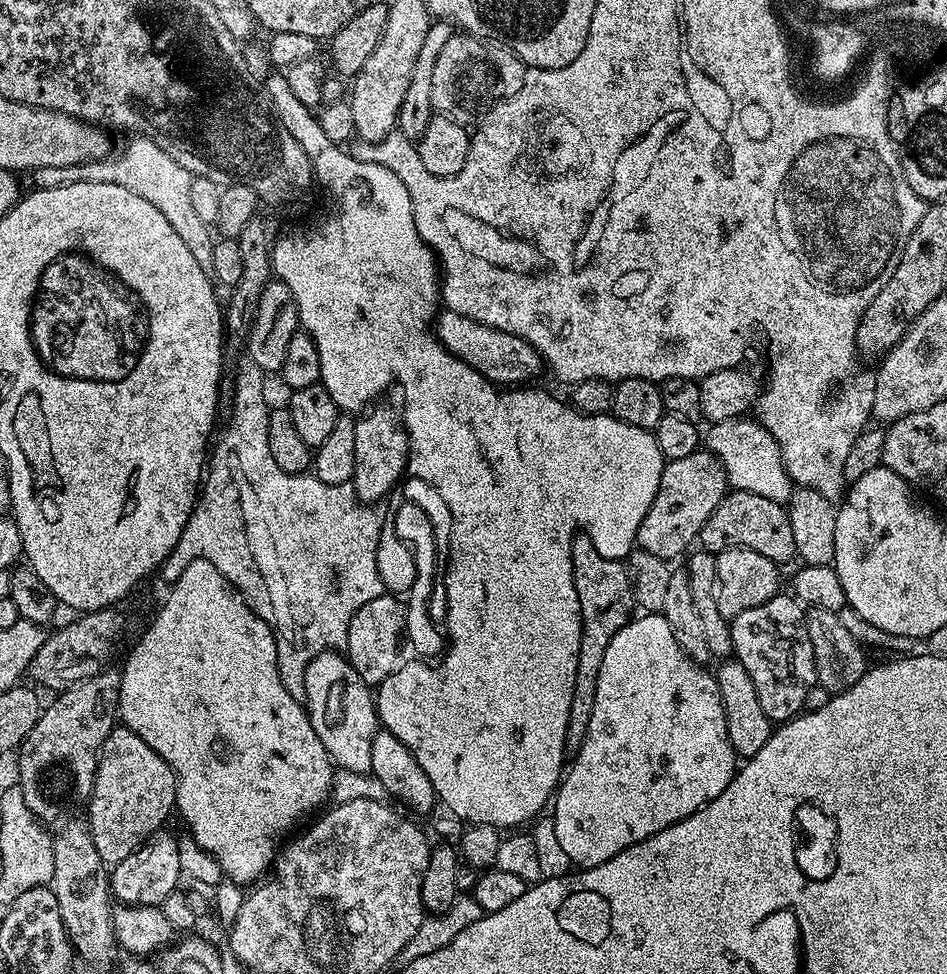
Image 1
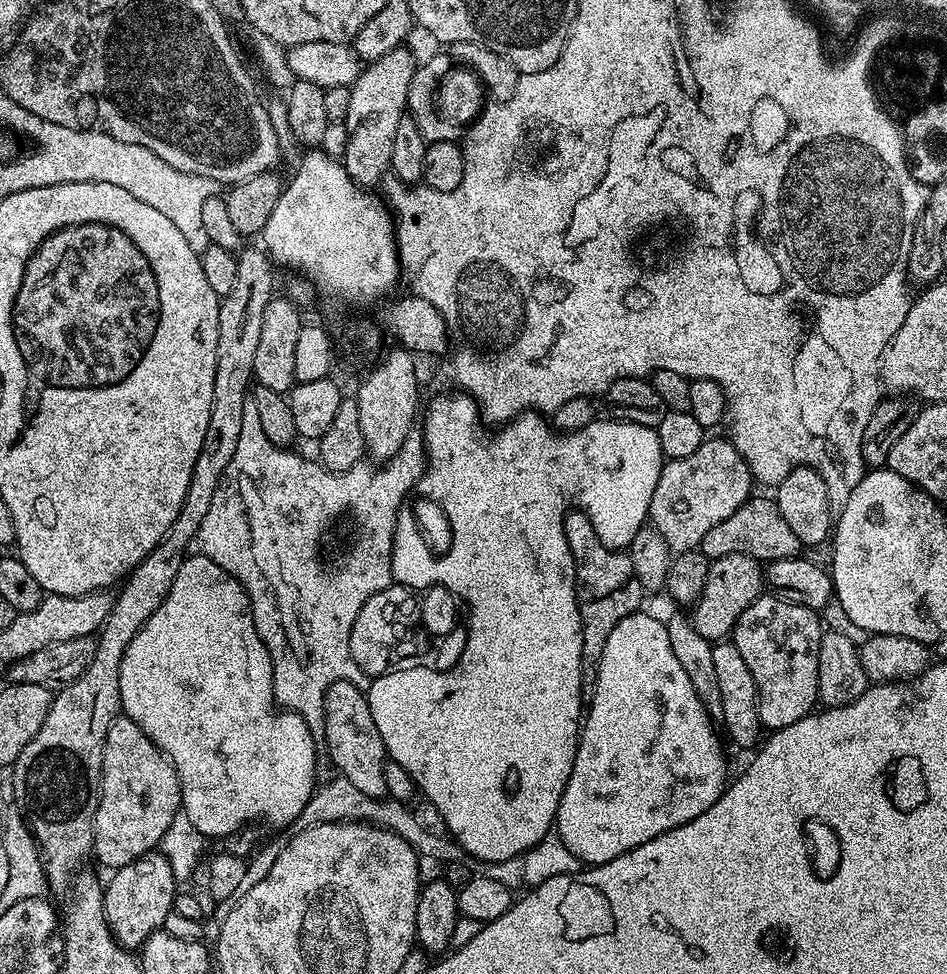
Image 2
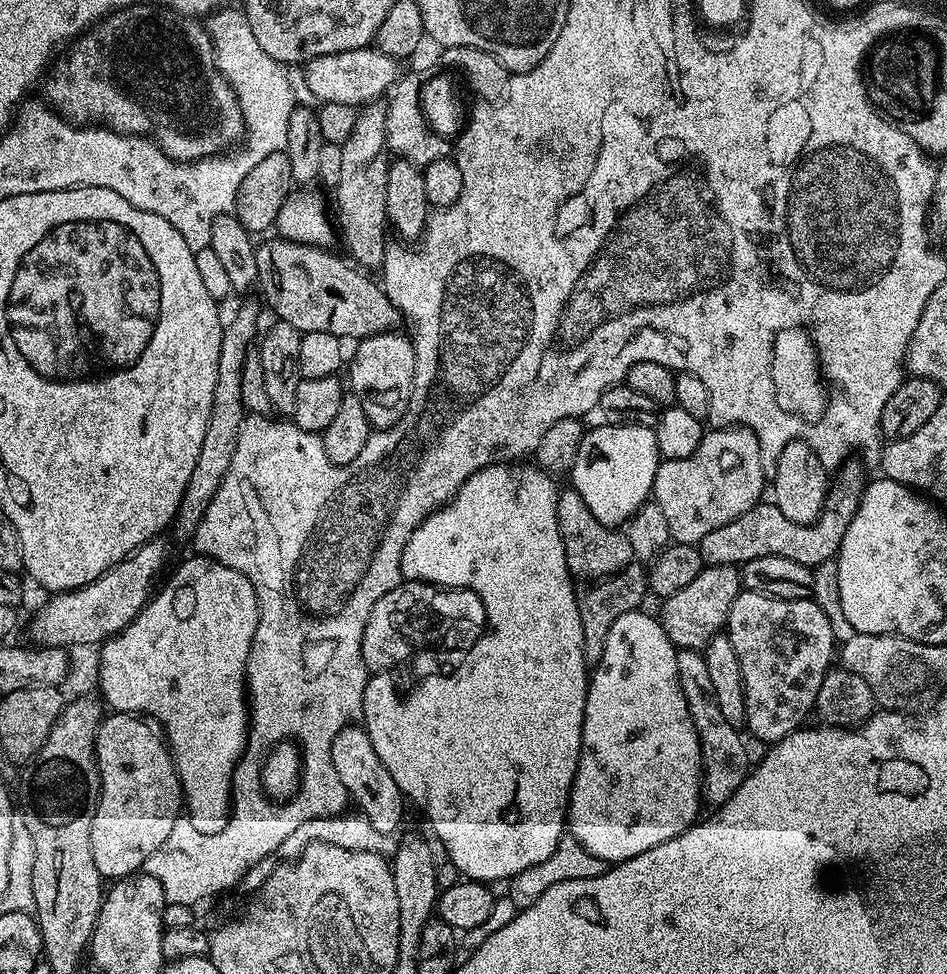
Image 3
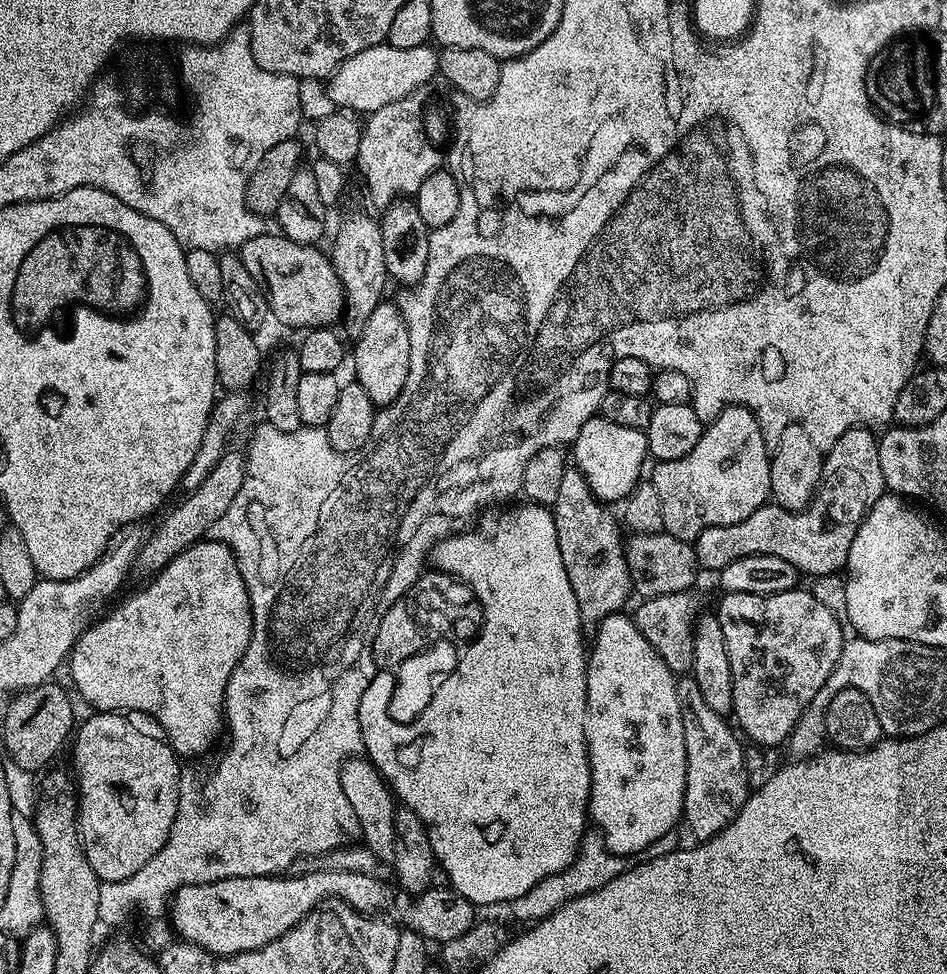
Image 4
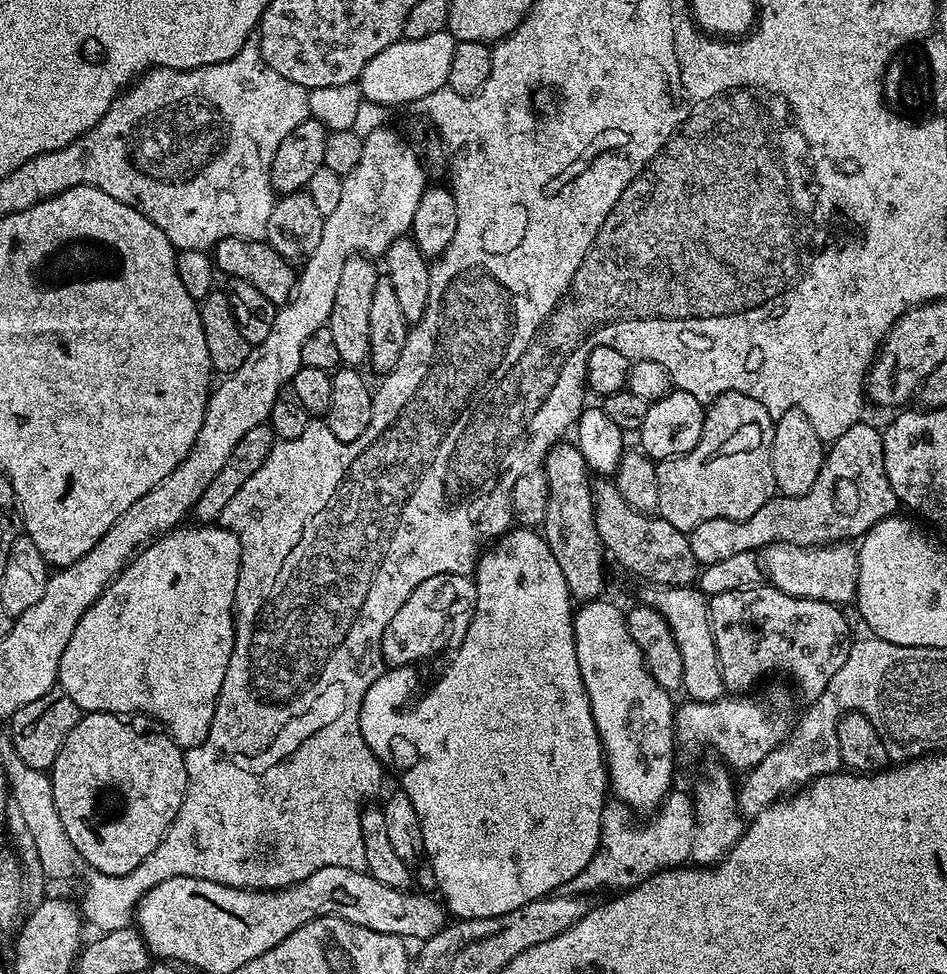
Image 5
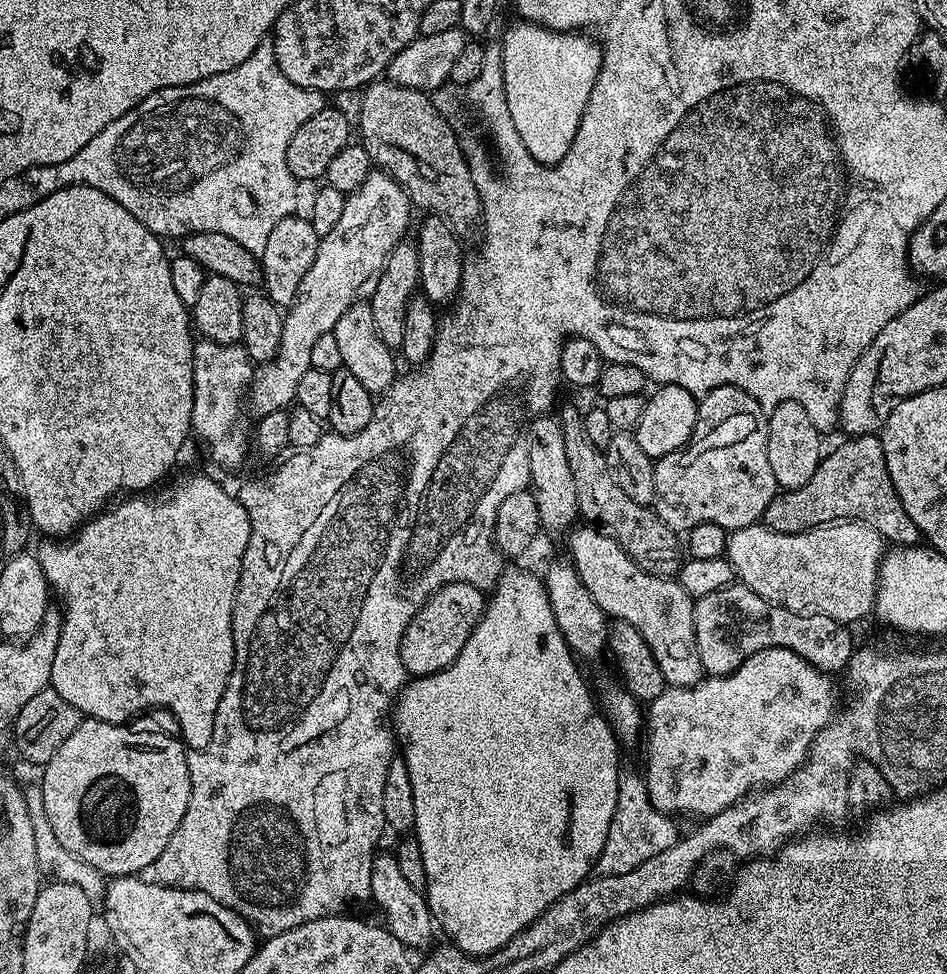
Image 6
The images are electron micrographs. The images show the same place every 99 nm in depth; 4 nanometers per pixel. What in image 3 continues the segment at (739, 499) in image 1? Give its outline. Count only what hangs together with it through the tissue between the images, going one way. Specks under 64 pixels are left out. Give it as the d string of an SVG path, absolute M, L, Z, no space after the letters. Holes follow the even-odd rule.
M761 502L756 504L746 514L734 518L734 522L726 522L726 526L718 526L718 530L710 530L706 538L699 542L700 556L705 565L709 564L731 564L733 566L742 566L754 558L766 558L767 556L777 556L778 558L790 558L790 562L802 562L802 566L816 570L819 564L824 564L833 559L838 552L838 524L829 518L821 519L815 524L799 524L790 522L782 510L776 508L775 503Z

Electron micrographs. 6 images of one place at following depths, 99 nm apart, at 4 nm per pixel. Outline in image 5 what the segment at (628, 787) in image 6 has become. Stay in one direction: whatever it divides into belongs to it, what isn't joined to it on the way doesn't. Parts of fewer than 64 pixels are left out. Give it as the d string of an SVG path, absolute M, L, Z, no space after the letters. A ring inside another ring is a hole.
M669 791L645 826L634 822L633 809L628 805L615 798L606 800L600 823L598 850L585 869L564 884L563 895L590 896L590 893L598 890L627 890L662 869L685 865L691 854L694 810L691 795L687 791L676 791Z

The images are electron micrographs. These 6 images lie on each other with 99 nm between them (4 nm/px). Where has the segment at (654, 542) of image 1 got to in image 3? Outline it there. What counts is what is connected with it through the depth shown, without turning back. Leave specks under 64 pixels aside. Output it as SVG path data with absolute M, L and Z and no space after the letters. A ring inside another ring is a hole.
M712 428L690 458L661 459L651 499L666 517L670 537L677 544L699 545L710 530L734 522L746 510L761 503L766 492L766 469L760 457L758 438L748 428Z

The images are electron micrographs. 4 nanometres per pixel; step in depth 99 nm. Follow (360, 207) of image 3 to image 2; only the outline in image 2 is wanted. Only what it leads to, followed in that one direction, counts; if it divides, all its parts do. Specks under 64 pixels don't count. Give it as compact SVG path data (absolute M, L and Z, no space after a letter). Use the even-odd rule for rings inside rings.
M392 48L382 58L371 61L347 93L348 113L342 116L342 123L348 127L348 137L342 163L350 178L361 186L379 185L392 162L394 130L398 130L398 122L406 114L410 82L418 67L406 49Z

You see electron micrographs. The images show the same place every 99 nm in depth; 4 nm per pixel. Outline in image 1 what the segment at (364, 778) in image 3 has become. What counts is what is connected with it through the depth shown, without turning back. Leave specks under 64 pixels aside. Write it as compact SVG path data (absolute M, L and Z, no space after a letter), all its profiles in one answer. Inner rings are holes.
M336 650L320 652L304 671L302 703L318 734L318 742L328 751L337 769L371 773L371 747L378 731L373 689L352 668L347 655Z

